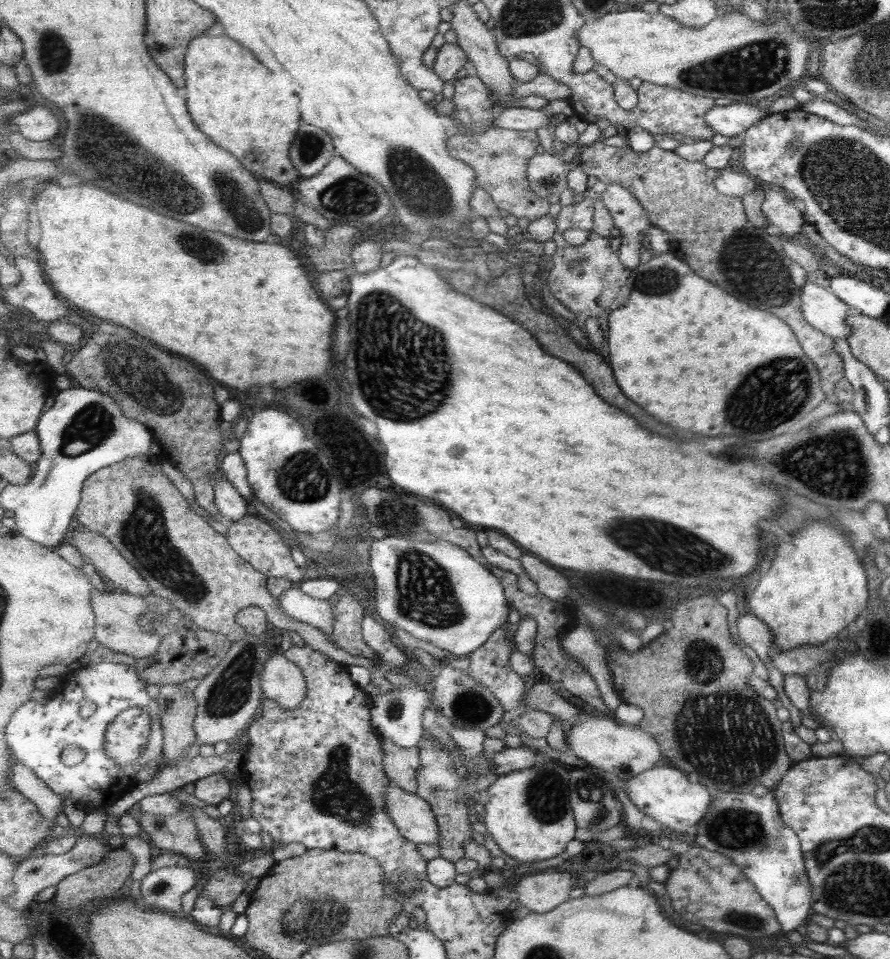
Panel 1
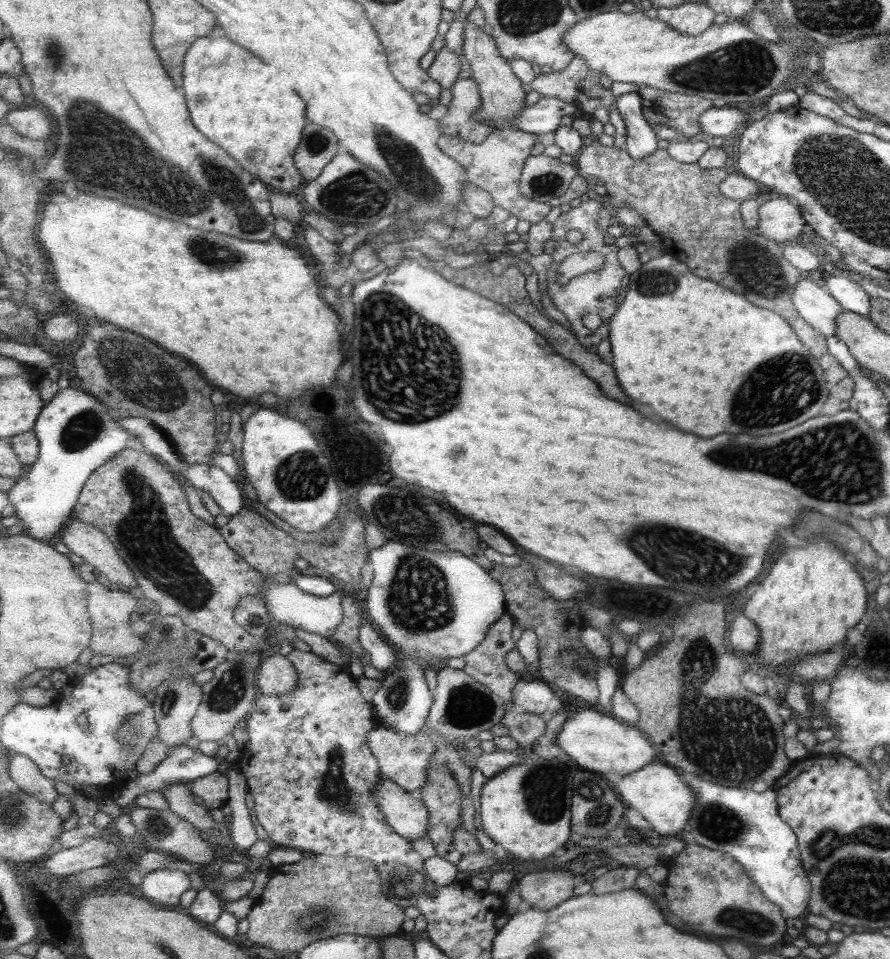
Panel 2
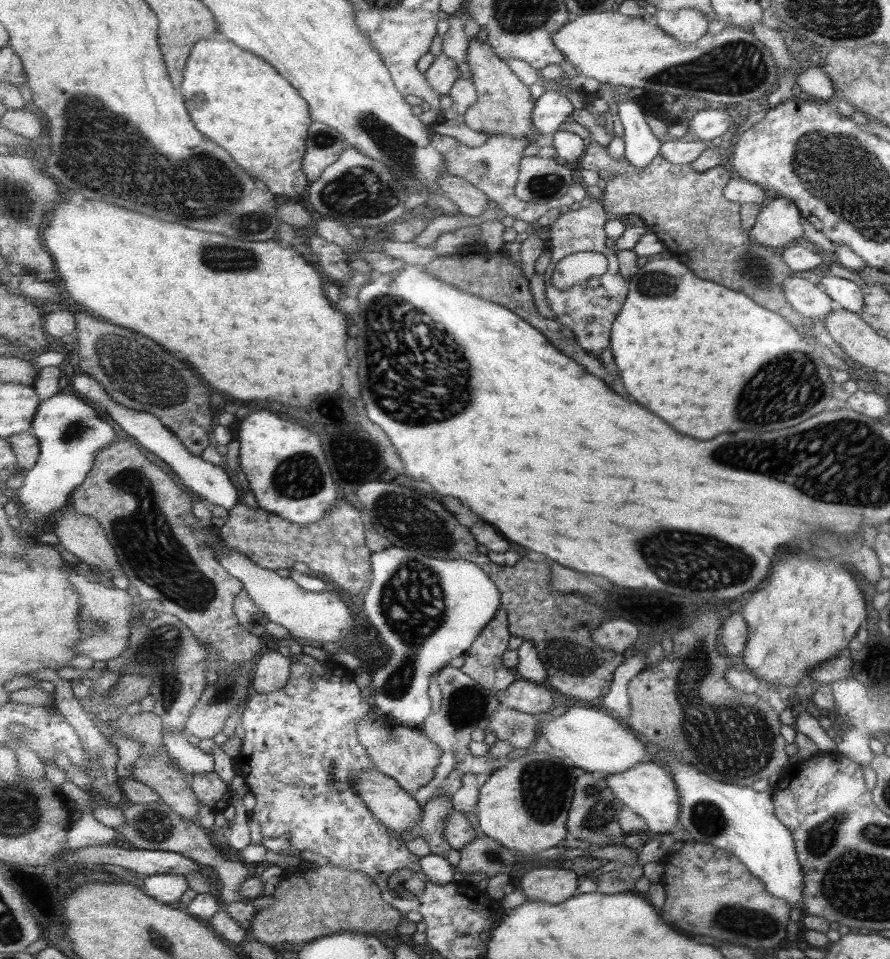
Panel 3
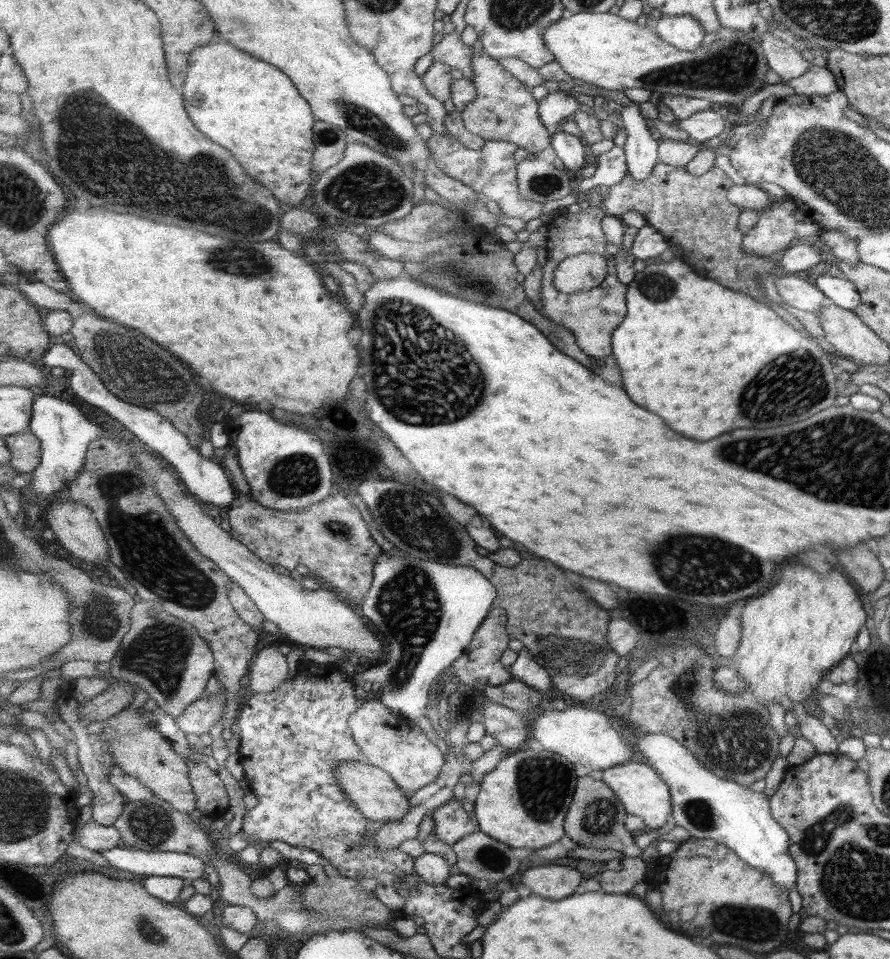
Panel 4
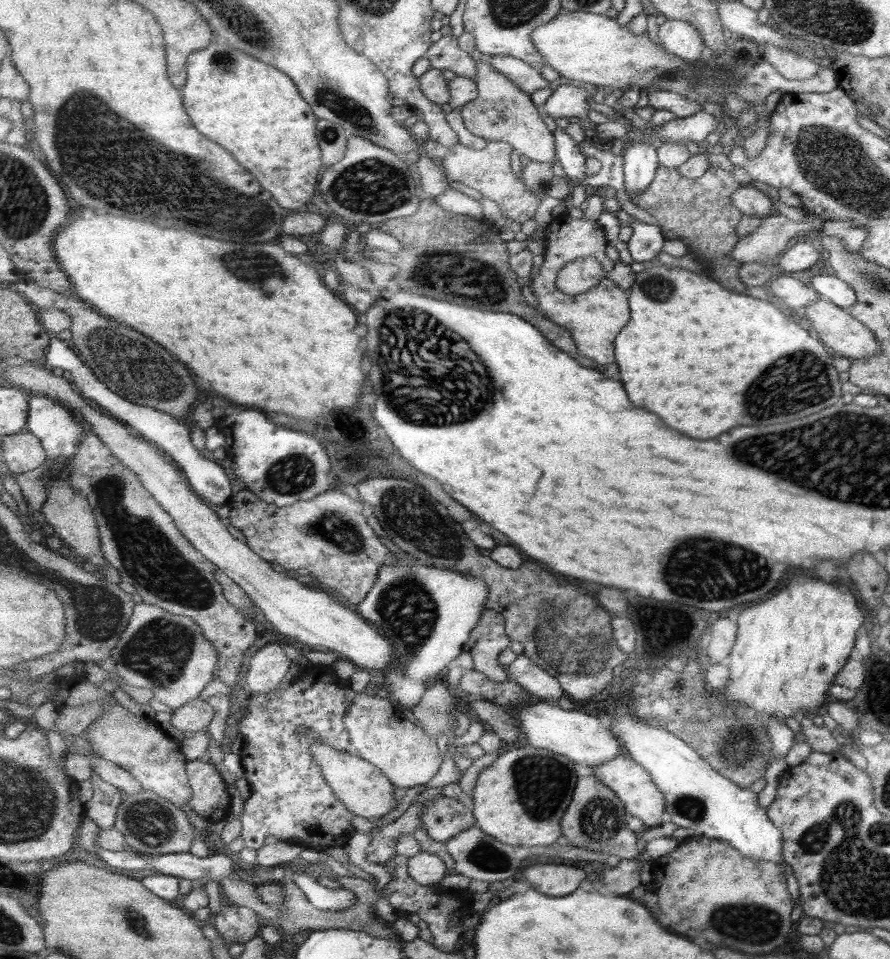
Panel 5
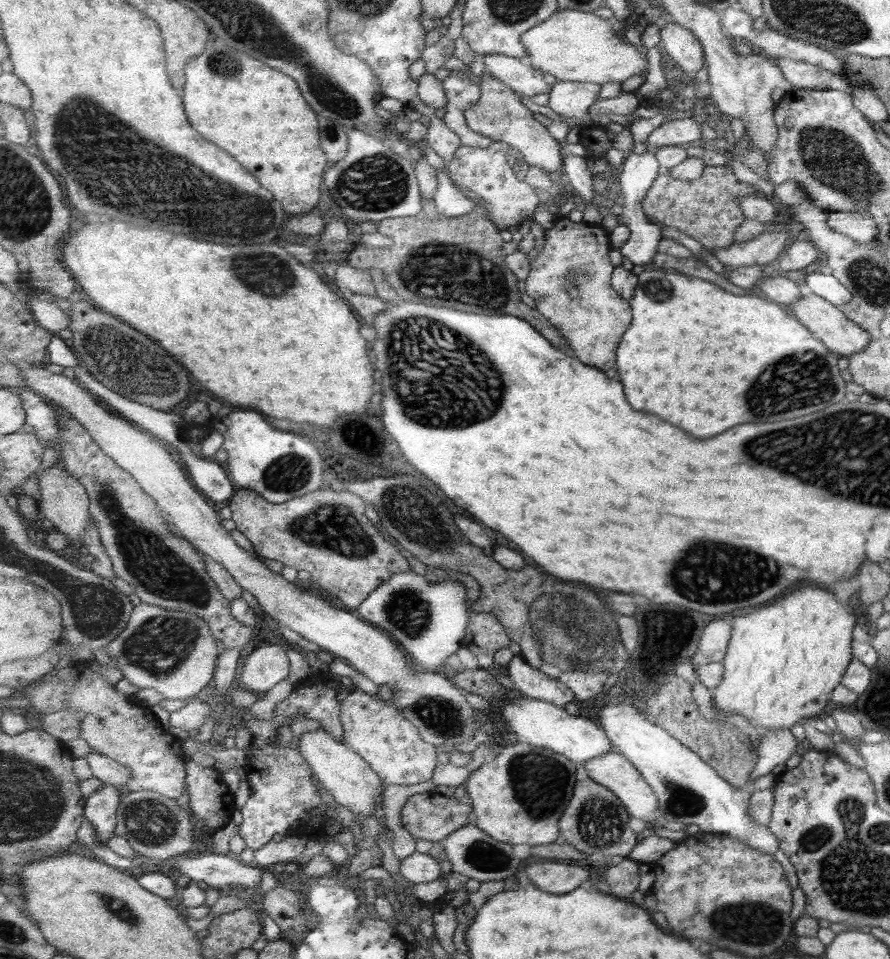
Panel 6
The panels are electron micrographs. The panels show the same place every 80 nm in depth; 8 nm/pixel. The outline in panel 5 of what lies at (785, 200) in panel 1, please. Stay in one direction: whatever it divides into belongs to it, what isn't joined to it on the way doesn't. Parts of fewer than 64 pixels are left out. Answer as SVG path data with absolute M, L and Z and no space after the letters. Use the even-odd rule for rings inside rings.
M770 212L761 219L760 225L752 233L736 242L732 257L743 263L763 262L765 258L775 260L784 252L787 242L795 234L795 221L777 215L777 212Z

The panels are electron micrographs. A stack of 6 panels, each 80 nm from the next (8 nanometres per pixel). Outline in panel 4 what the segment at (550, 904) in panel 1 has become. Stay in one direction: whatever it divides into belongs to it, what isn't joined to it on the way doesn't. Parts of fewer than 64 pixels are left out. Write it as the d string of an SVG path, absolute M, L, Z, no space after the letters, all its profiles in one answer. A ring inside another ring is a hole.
M545 865L527 869L521 877L524 892L533 892L546 899L567 898L575 894L583 882L583 874L564 865Z

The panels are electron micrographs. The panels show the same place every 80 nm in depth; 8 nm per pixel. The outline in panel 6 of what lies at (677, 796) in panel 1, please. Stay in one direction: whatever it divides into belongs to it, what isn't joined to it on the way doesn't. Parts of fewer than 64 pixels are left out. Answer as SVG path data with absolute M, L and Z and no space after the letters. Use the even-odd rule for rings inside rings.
M613 752L592 758L590 761L584 762L583 765L588 776L595 782L609 787L609 790L612 790L621 799L621 802L624 803L625 808L633 817L644 820L650 825L660 819L659 815L655 813L660 808L659 799L653 787L649 786L641 771L626 756Z

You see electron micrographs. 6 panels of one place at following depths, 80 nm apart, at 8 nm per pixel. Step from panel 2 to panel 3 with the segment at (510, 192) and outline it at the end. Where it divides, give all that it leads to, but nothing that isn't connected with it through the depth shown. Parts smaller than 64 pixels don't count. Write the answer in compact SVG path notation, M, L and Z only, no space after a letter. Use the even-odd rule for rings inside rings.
M435 133L432 139L432 145L441 154L444 154L446 162L448 162L448 172L464 178L477 188L484 190L491 201L497 203L507 216L512 219L524 220L529 224L549 212L547 204L525 201L519 198L516 193L516 186L520 180L521 161L525 158L523 150L531 142L530 139L517 139L508 135L491 135L483 146L471 147L460 140L438 133Z

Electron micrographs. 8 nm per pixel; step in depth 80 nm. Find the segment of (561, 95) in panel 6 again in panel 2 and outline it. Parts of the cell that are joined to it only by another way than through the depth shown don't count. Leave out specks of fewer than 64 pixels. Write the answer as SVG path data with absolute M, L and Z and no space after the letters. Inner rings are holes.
M542 96L533 106L528 106L516 116L515 129L534 134L556 132L561 126L563 116L573 116L579 108L561 100Z

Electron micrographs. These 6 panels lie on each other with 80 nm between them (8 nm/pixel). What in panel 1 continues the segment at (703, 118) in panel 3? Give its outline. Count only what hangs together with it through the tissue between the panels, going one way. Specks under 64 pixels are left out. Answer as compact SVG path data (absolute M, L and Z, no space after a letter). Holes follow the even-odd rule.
M731 103L730 106L718 104L709 110L705 119L717 134L736 141L741 133L751 129L761 117L769 114L765 109L764 103L754 105Z

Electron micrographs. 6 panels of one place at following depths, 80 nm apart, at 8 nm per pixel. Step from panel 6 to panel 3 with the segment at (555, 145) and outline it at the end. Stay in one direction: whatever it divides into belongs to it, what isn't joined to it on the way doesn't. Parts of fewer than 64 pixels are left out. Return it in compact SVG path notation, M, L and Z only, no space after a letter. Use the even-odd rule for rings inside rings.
M474 38L468 46L467 64L470 66L473 82L478 90L477 103L465 113L469 128L487 135L508 135L517 139L530 139L535 142L538 134L533 124L533 111L536 100L527 87L513 72L509 64L493 50L488 41Z

